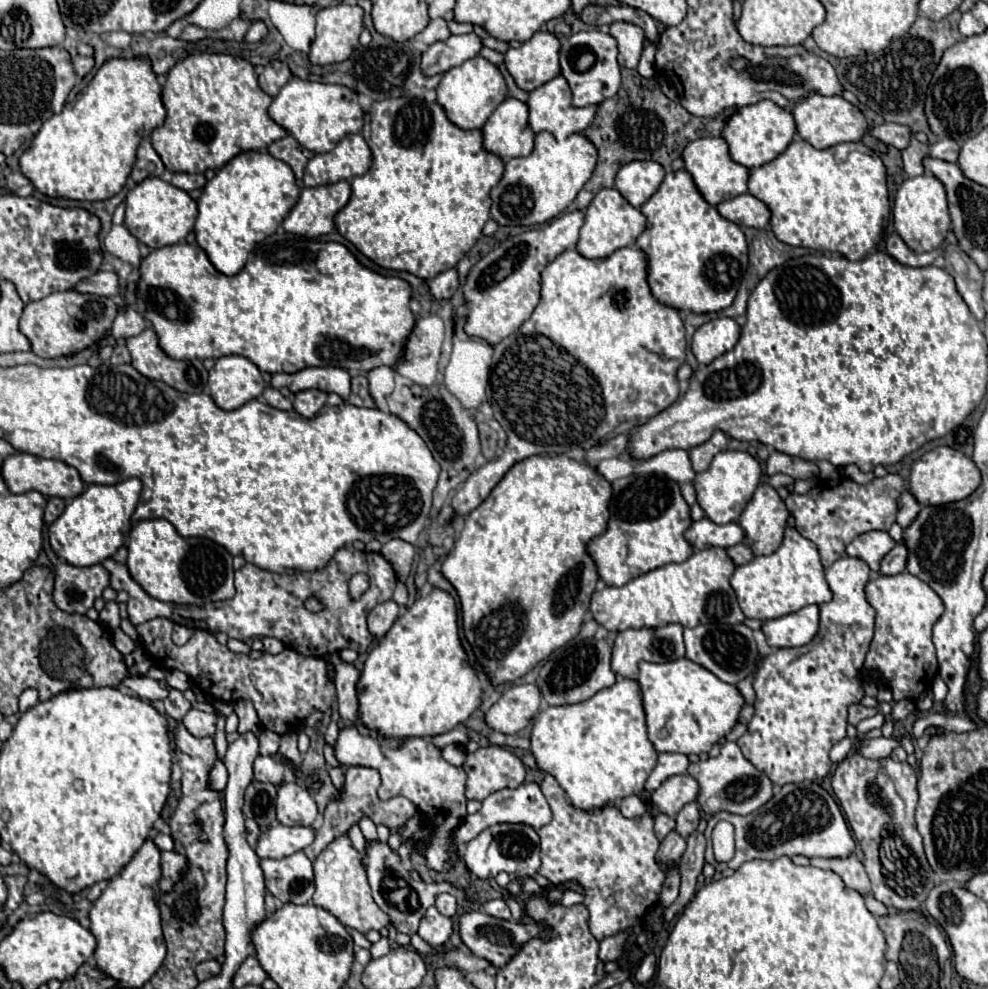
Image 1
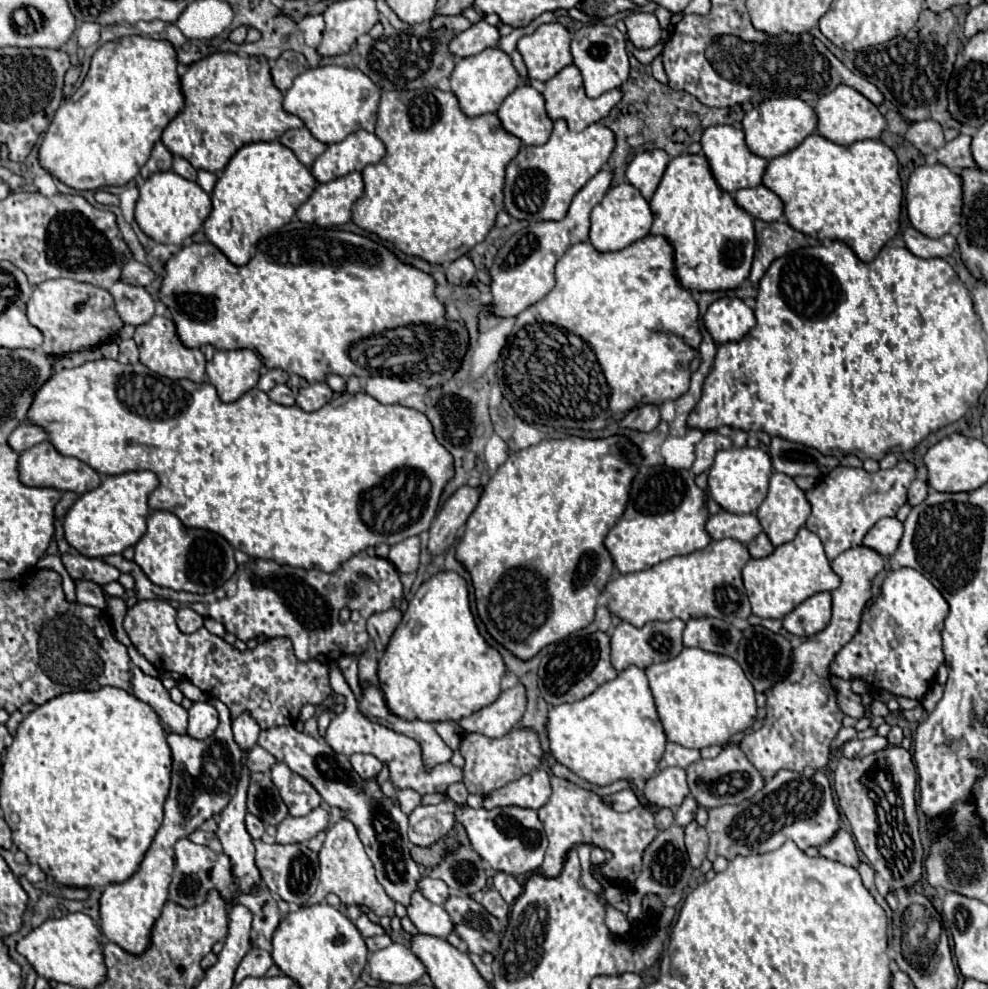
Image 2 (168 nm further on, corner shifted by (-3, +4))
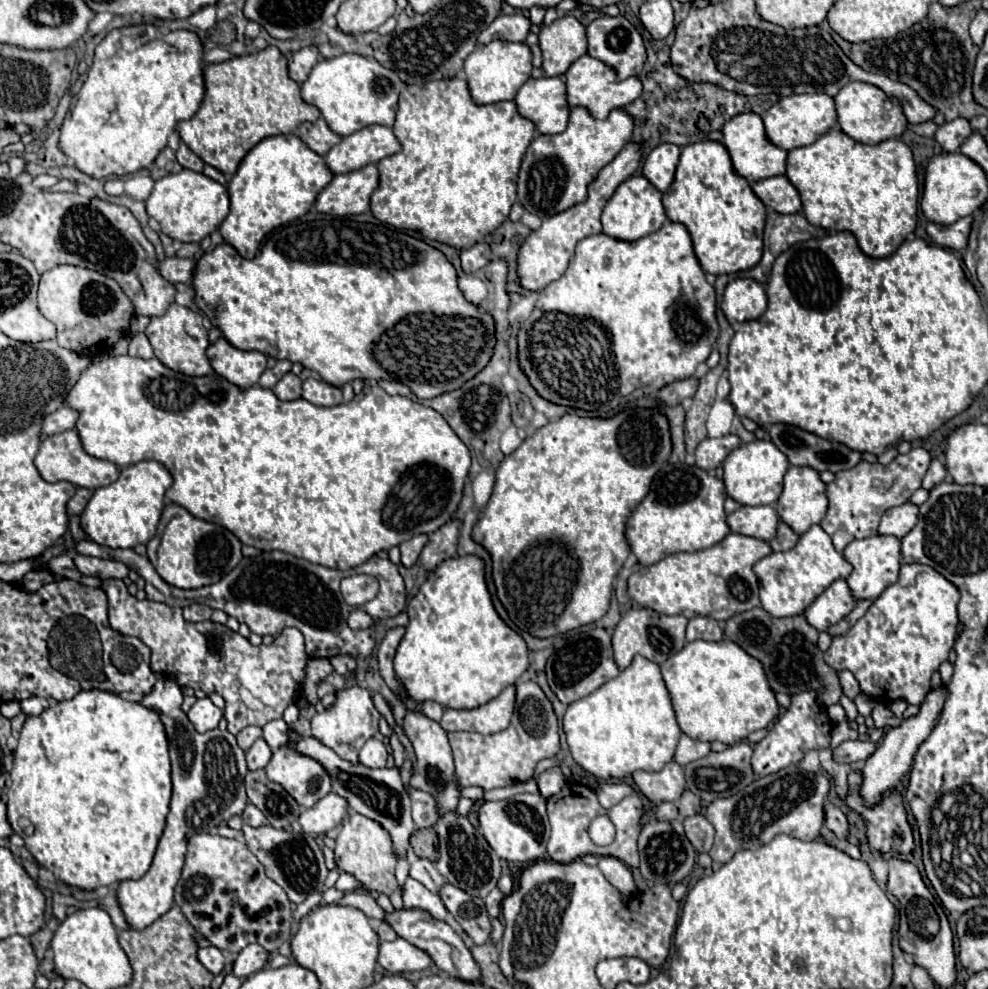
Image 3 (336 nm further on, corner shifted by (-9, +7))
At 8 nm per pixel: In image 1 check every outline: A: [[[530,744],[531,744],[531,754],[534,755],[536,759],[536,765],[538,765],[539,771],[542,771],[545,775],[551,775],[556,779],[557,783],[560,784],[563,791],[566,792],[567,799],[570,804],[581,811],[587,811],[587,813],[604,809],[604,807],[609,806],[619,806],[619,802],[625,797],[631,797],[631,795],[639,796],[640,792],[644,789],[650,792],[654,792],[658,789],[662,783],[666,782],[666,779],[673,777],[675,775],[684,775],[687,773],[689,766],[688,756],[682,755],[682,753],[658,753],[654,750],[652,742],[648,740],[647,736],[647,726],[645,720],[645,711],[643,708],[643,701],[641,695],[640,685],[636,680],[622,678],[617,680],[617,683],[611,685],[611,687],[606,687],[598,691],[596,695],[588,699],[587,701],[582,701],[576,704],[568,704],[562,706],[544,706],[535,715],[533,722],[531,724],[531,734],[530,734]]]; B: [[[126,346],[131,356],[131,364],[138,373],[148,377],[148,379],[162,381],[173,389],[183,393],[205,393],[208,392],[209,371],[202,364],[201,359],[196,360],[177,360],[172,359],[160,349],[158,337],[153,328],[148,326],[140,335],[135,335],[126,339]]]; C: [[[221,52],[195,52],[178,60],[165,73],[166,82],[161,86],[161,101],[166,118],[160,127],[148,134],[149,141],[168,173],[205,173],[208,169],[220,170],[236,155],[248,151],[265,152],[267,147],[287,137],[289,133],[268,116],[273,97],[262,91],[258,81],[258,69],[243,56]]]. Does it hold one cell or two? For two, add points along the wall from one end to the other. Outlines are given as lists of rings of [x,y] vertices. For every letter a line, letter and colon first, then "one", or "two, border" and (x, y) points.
A: two, border (659, 753), (653, 769), (645, 781), (645, 788)
B: one
C: one

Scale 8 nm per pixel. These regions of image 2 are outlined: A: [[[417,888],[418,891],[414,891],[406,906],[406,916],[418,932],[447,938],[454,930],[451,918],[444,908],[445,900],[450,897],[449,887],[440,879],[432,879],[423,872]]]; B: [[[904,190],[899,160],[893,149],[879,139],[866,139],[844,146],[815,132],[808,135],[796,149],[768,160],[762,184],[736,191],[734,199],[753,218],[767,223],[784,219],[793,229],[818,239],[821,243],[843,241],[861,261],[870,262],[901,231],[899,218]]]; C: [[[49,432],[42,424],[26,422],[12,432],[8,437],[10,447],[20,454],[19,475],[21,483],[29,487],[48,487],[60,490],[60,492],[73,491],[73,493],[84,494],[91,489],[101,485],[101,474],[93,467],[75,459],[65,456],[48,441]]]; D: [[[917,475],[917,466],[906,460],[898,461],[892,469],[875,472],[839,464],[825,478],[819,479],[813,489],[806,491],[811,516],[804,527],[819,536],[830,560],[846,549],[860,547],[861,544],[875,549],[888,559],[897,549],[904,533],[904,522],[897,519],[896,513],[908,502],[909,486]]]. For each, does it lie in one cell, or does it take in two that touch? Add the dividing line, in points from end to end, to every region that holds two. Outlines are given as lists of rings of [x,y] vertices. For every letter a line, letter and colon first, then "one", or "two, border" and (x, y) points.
A: two, border (418, 891), (431, 902), (443, 906)
B: two, border (761, 184), (770, 188), (782, 200), (783, 218)
C: two, border (47, 441), (39, 442), (19, 453)
D: two, border (895, 516), (882, 516), (864, 535), (863, 543)

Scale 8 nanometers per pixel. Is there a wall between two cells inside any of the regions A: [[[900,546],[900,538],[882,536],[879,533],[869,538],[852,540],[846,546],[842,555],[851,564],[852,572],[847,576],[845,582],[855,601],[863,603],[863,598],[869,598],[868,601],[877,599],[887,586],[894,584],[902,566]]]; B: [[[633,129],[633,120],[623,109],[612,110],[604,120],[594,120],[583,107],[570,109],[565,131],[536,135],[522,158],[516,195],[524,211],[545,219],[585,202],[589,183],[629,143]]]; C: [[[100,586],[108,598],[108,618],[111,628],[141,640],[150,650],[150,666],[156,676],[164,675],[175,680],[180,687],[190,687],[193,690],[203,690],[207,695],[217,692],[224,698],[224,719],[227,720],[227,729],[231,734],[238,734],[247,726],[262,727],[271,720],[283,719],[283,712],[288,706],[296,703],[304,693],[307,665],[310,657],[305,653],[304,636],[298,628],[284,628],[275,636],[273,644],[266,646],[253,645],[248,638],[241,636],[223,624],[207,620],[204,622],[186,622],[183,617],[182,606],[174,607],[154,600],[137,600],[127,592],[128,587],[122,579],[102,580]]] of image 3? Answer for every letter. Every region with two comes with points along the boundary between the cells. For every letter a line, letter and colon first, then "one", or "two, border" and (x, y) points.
A: one
B: one
C: one

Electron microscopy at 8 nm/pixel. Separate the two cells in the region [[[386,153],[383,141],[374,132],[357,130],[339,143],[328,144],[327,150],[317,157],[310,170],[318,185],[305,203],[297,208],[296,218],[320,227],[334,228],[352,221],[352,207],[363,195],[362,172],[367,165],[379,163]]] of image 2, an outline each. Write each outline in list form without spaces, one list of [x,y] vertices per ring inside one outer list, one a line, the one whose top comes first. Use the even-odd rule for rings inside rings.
[[[357,130],[339,143],[328,144],[327,150],[317,157],[310,170],[318,183],[328,183],[348,173],[363,172],[367,165],[379,163],[386,153],[383,141],[374,132]]]
[[[362,172],[318,183],[305,203],[297,208],[296,218],[320,227],[334,228],[352,221],[352,207],[363,195]]]

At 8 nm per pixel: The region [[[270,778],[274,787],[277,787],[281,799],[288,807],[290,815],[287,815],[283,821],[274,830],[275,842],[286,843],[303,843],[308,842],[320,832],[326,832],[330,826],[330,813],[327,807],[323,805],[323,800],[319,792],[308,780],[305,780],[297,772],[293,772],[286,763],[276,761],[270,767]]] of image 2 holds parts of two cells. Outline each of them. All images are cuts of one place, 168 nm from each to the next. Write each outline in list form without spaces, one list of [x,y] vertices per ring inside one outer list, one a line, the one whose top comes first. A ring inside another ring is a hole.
[[[276,761],[270,767],[269,774],[292,817],[307,815],[323,805],[323,800],[315,787],[297,772],[293,772],[286,763]]]
[[[325,805],[316,807],[301,817],[287,815],[274,830],[275,842],[281,844],[307,843],[318,833],[325,833],[330,826],[329,821],[330,813]]]

